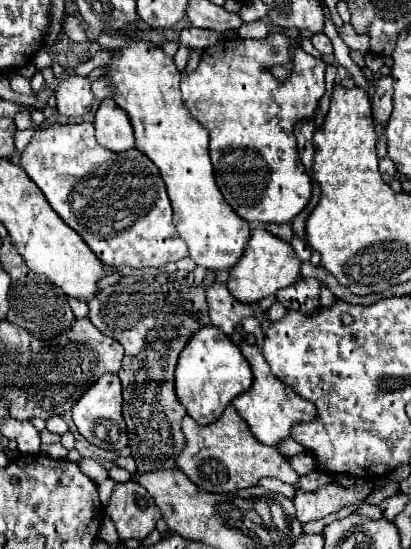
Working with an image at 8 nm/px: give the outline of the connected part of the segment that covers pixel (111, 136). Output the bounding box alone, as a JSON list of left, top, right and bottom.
[94,99,134,153]

